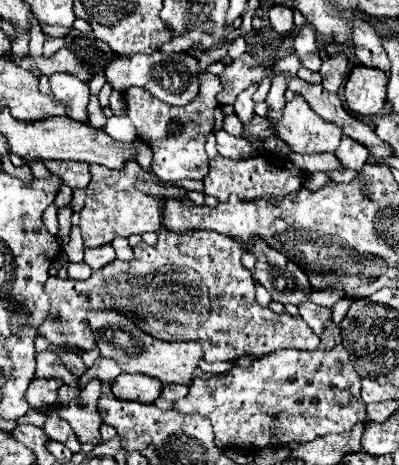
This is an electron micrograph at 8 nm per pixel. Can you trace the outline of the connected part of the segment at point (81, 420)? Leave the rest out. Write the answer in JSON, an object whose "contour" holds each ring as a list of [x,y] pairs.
{"contour":[[[90,381],[76,399],[72,399],[66,405],[56,403],[52,405],[52,409],[42,409],[42,413],[44,415],[56,413],[60,419],[68,421],[74,433],[78,435],[80,443],[98,445],[100,443],[98,421],[102,421],[102,417],[98,413],[96,401],[100,399],[100,395],[102,395],[102,385],[98,381]]]}

